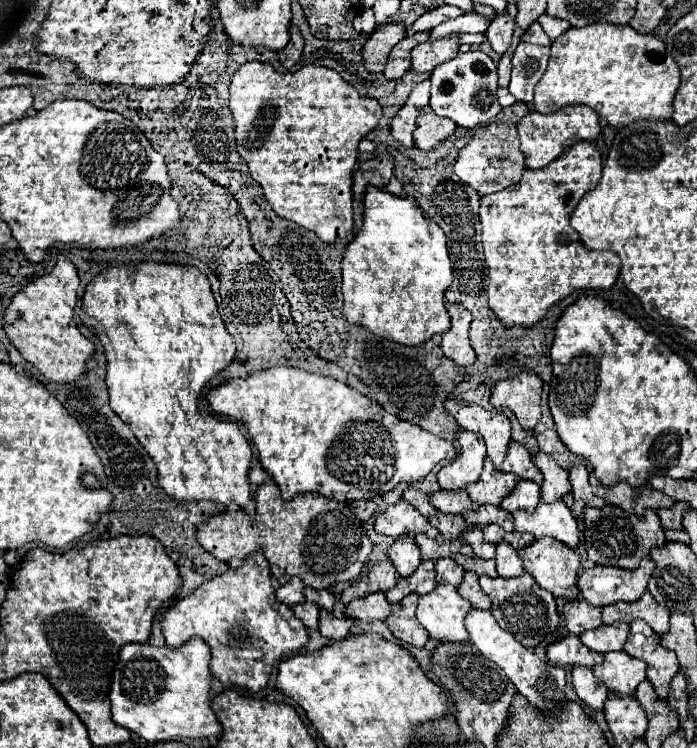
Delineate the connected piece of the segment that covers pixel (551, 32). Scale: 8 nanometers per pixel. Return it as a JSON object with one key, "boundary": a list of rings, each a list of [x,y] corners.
{"boundary":[[[542,14],[542,16],[538,18],[538,22],[542,24],[542,28],[546,30],[546,34],[548,34],[552,40],[556,40],[558,36],[562,36],[562,34],[570,28],[568,22],[564,22],[564,20],[560,20],[560,18],[546,16],[546,14]]]}

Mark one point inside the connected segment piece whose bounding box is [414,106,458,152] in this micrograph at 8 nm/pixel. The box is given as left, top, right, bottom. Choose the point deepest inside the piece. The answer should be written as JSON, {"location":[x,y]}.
{"location":[432,130]}

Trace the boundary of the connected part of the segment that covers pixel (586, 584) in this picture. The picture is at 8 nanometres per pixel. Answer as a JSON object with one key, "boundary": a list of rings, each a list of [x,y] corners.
{"boundary":[[[646,556],[636,570],[614,566],[594,566],[578,578],[578,590],[590,606],[604,608],[616,602],[636,602],[648,586],[654,572],[654,562]]]}

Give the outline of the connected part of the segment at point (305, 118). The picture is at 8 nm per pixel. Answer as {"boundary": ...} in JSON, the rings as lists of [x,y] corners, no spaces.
{"boundary":[[[246,62],[230,84],[230,110],[234,116],[238,152],[246,160],[252,178],[264,188],[274,212],[314,232],[322,242],[334,244],[352,232],[352,176],[358,160],[358,144],[382,120],[382,106],[364,98],[336,70],[305,65],[294,74],[280,74],[270,64]]]}

